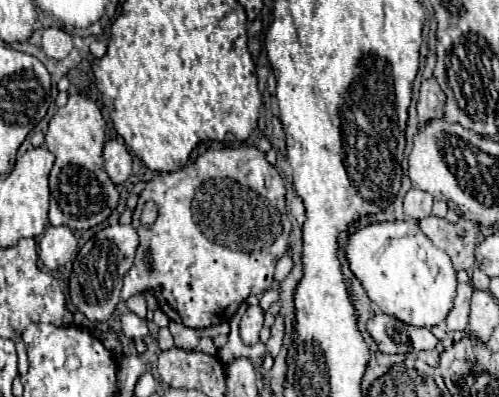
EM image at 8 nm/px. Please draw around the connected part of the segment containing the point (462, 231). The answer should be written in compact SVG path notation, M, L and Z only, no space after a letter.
M427 216L419 220L419 226L423 234L453 260L455 270L475 268L475 250L479 244L477 236L481 230L475 220L459 216L457 222L449 222L447 218Z

